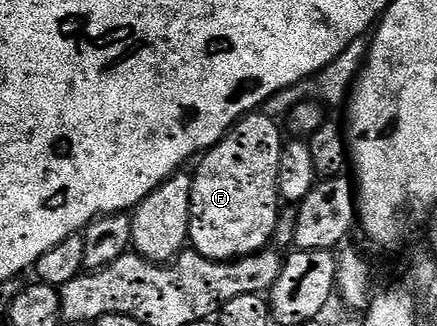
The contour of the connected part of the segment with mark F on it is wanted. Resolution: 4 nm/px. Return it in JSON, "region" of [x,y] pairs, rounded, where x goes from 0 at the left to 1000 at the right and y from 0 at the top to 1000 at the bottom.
{"region":[[[579,340],[558,350],[501,439],[467,463],[437,567],[430,733],[442,767],[478,798],[531,804],[551,788],[579,785],[611,755],[604,748],[629,721],[632,687],[641,678],[645,613],[638,518],[650,442],[638,383],[604,340]]]}

